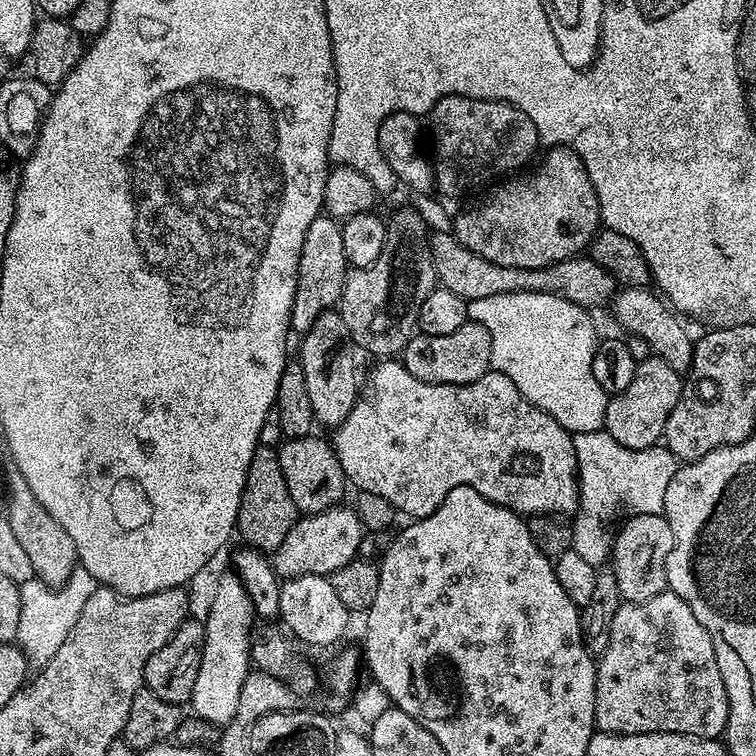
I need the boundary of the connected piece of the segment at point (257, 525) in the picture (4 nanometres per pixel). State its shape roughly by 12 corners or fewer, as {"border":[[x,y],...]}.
{"border":[[275,447],[250,458],[236,526],[271,554],[298,513]]}

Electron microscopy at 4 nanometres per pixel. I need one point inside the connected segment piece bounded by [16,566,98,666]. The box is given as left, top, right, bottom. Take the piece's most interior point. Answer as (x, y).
(48, 614)

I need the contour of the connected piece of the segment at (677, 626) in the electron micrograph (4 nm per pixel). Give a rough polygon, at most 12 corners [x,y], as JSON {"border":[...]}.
{"border":[[671,590],[621,603],[596,726],[723,737],[714,642]]}

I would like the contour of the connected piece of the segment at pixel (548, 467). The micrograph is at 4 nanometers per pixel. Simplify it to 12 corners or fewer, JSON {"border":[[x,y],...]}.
{"border":[[502,373],[368,376],[344,479],[428,518],[455,488],[580,508],[573,433]]}

